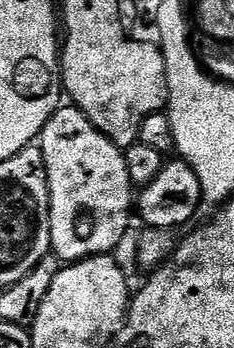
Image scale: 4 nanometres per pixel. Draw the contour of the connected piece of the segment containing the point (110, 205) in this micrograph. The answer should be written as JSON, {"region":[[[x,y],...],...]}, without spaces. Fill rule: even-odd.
{"region":[[[60,107],[45,123],[41,148],[51,191],[51,252],[63,263],[110,254],[123,241],[137,205],[137,189],[131,184],[124,150],[118,149],[80,109]]]}

